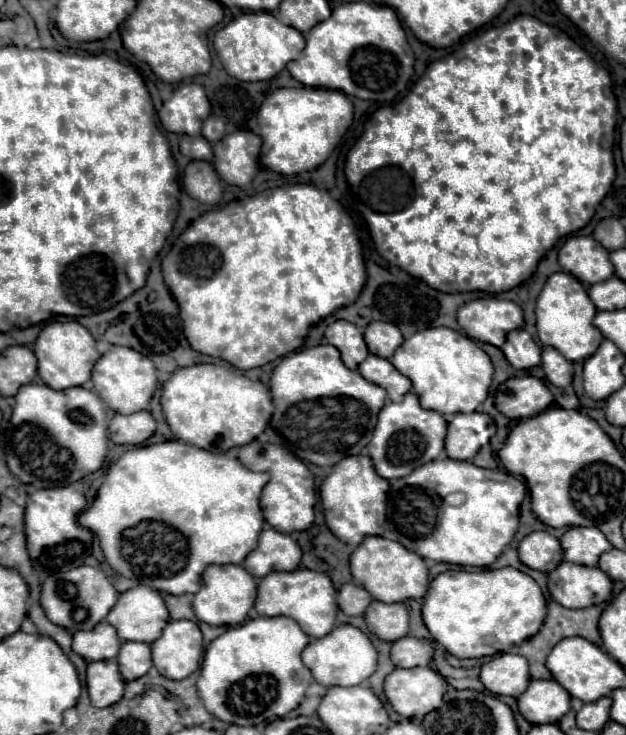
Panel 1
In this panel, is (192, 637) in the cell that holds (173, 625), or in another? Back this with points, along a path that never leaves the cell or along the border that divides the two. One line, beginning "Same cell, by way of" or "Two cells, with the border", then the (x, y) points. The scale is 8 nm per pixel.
Same cell, by way of (183, 630)

